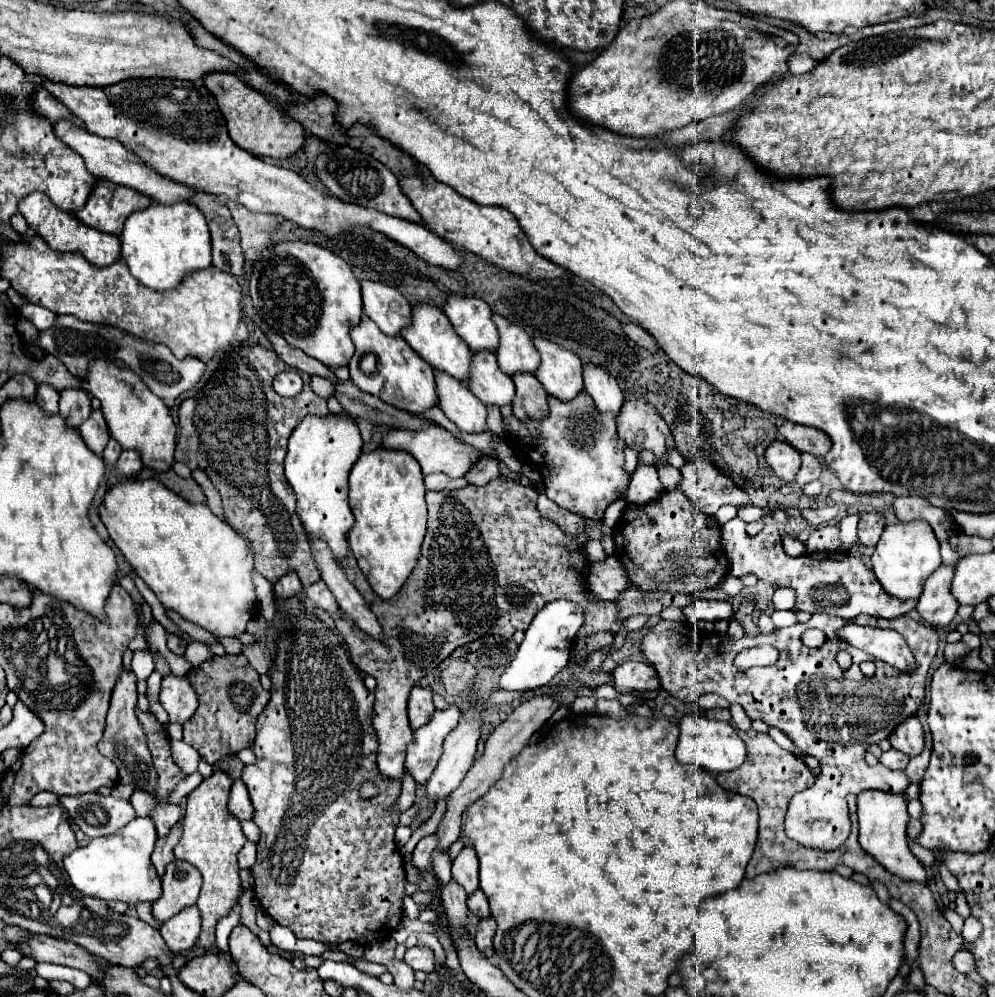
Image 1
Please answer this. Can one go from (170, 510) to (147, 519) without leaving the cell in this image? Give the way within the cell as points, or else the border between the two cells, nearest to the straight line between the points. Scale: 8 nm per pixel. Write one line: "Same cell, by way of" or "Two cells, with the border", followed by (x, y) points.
Same cell, by way of (169, 511)

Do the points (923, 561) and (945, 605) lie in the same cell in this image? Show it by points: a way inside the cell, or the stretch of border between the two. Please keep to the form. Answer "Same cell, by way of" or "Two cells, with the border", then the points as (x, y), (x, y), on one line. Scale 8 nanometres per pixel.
Two cells, with the border (918, 601), (919, 597), (921, 596), (921, 593), (923, 592), (925, 581), (929, 578), (929, 575), (932, 575), (942, 564)

